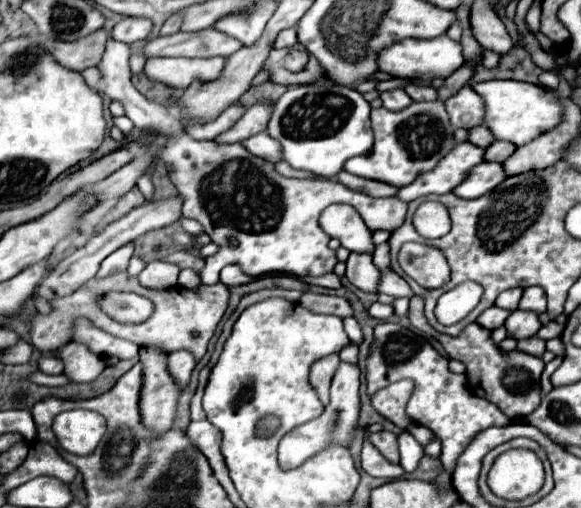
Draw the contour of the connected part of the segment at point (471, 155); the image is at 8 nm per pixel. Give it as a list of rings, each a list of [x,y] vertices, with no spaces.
[[[463,142],[457,144],[449,154],[445,154],[437,166],[429,172],[421,172],[411,184],[397,190],[397,198],[403,202],[411,202],[421,196],[429,194],[447,194],[451,192],[459,182],[465,180],[469,170],[483,162],[481,148]]]

